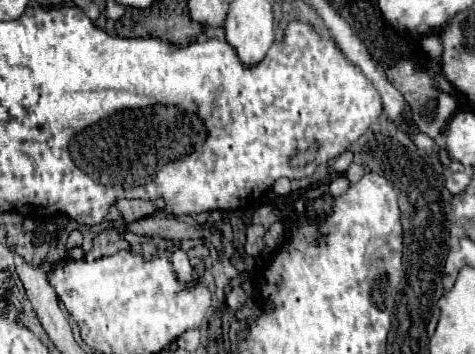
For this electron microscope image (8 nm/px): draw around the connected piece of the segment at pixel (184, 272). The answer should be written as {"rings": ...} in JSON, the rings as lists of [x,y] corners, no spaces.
{"rings":[[[177,249],[177,251],[173,253],[173,257],[171,257],[171,265],[173,265],[173,271],[177,273],[177,279],[179,279],[185,287],[193,287],[193,277],[191,277],[193,269],[191,269],[191,265],[189,265],[189,259],[187,259],[185,251]]]}

